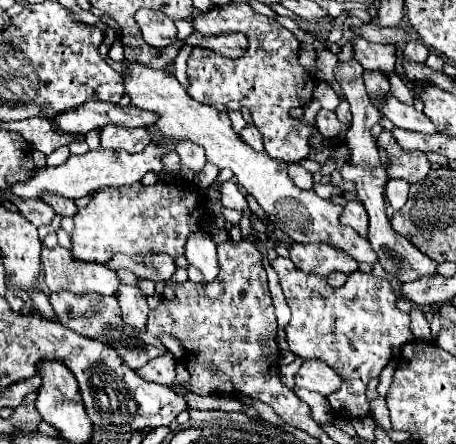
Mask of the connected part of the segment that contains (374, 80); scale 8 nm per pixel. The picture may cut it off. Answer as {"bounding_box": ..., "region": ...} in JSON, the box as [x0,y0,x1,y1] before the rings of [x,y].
{"bounding_box":[363,70,389,102],"region":[[[365,70],[363,72],[363,80],[367,86],[367,92],[371,96],[373,102],[379,102],[385,92],[389,90],[389,78],[385,76],[385,72],[373,72],[373,70]]]}

